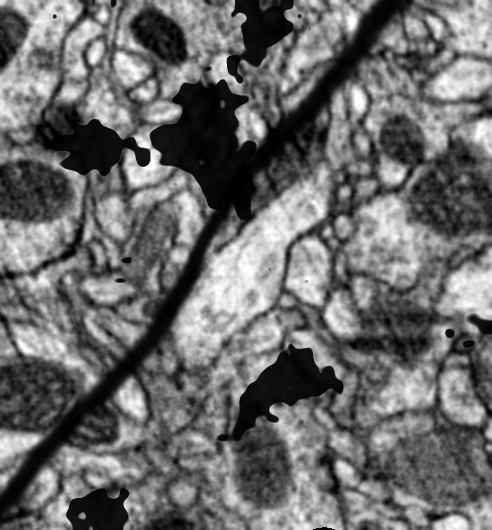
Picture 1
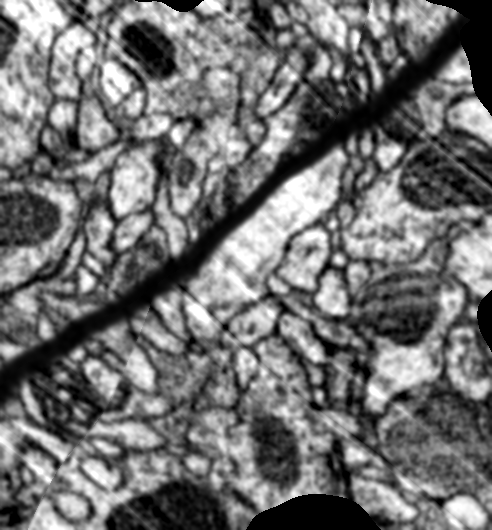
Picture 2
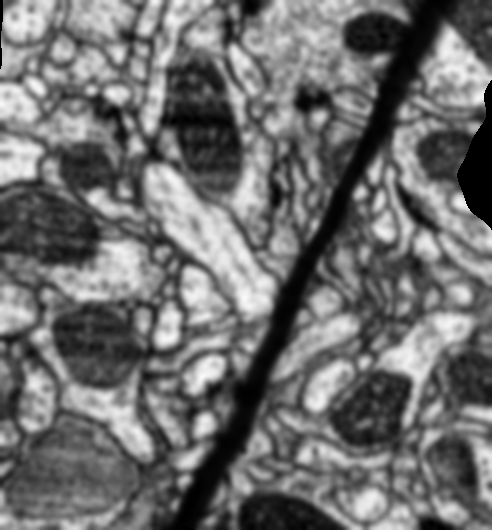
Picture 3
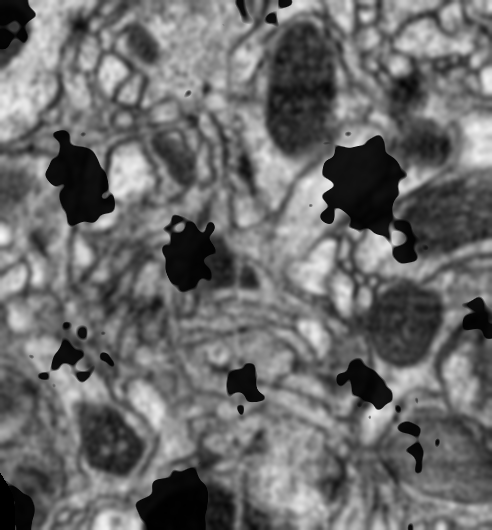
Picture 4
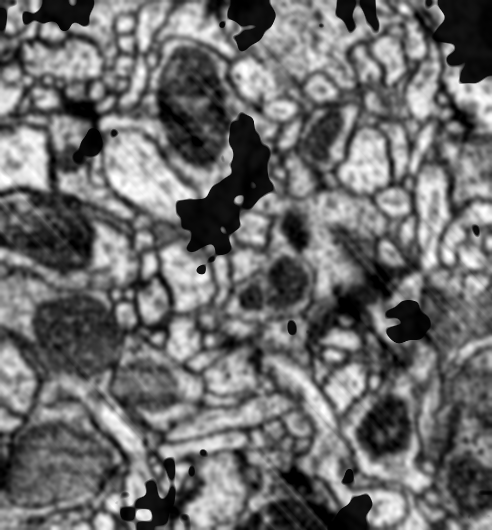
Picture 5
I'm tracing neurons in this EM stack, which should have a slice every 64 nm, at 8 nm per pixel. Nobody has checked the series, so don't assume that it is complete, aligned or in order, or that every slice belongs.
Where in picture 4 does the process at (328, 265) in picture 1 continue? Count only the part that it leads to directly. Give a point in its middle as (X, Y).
(313, 274)

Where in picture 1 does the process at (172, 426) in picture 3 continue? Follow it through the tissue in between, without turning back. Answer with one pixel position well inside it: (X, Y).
(343, 405)

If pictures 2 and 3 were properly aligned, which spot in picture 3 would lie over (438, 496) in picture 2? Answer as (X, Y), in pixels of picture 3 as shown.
(75, 528)

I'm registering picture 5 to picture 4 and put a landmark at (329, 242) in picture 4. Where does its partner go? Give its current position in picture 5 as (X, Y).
(166, 253)

